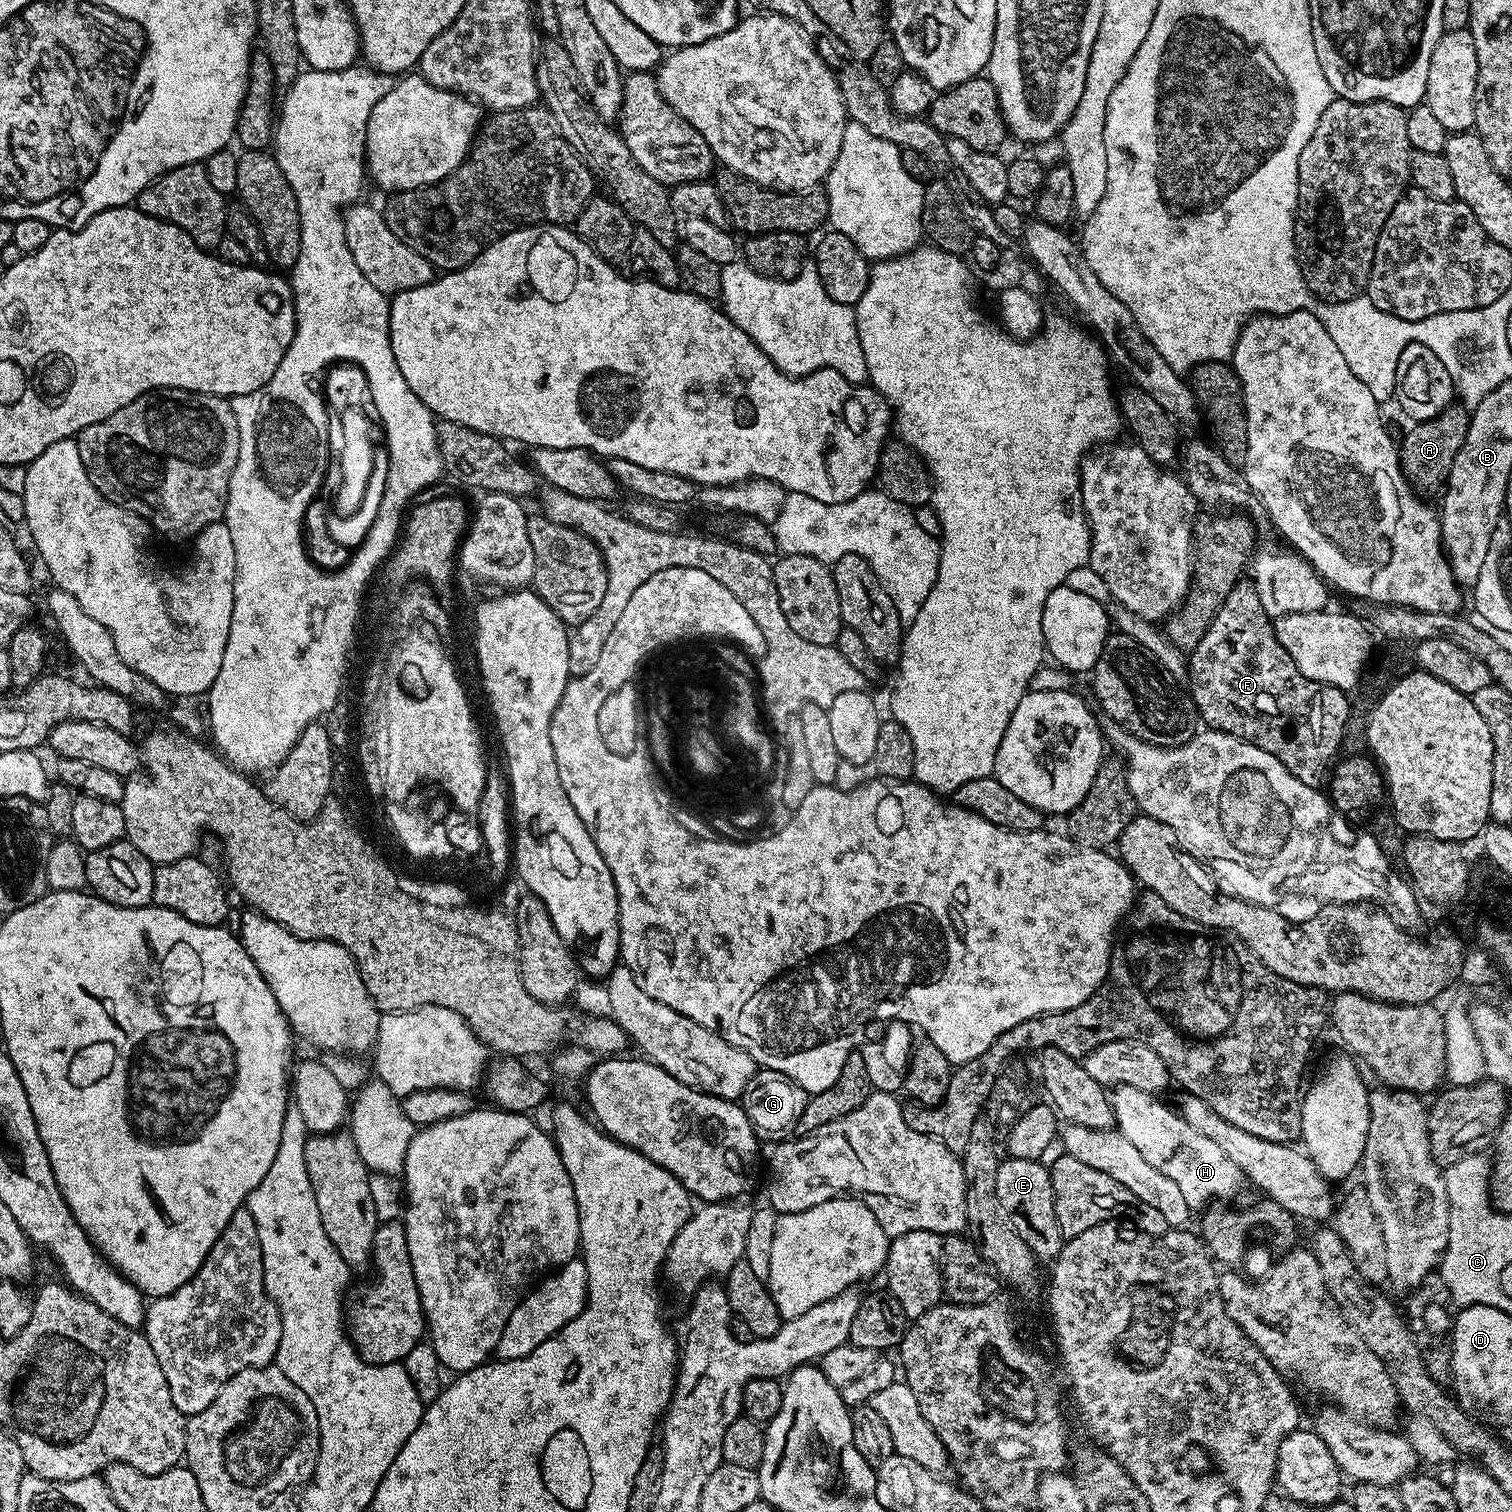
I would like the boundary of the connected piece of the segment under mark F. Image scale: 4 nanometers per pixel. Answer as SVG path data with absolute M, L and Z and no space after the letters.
M1241 579L1234 590L1226 594L1226 602L1222 602L1218 614L1214 614L1210 630L1206 630L1202 642L1198 642L1196 649L1190 653L1186 672L1189 677L1192 675L1192 702L1199 719L1203 723L1205 720L1209 729L1237 736L1274 754L1274 758L1278 758L1278 762L1282 762L1282 766L1286 766L1298 782L1306 782L1306 786L1319 789L1320 783L1329 779L1330 769L1337 759L1336 751L1348 728L1349 693L1332 684L1314 682L1306 678L1298 666L1294 666L1294 658L1290 658L1282 642L1278 642L1273 617L1266 614L1262 598L1258 596L1251 579Z

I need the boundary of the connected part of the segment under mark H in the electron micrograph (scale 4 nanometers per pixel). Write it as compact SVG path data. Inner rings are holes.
M1121 1084L1111 1093L1110 1099L1116 1116L1115 1127L1141 1152L1142 1158L1154 1166L1154 1170L1166 1174L1166 1178L1182 1190L1182 1198L1186 1198L1189 1209L1203 1209L1213 1202L1231 1201L1228 1199L1238 1195L1240 1187L1245 1187L1244 1172L1238 1170L1238 1166L1234 1166L1234 1162L1230 1162L1230 1158L1226 1158L1223 1150L1206 1138L1206 1134L1194 1130L1173 1105L1171 1108L1163 1104L1159 1095Z

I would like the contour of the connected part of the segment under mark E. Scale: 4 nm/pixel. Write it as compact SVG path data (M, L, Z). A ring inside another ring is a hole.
M1013 1156L1001 1159L998 1166L998 1202L1002 1202L1002 1210L1006 1210L1010 1226L1018 1230L1018 1238L1030 1246L1037 1261L1055 1260L1062 1250L1065 1238L1060 1233L1058 1218L1054 1214L1054 1190L1049 1165L1041 1164L1039 1160Z

